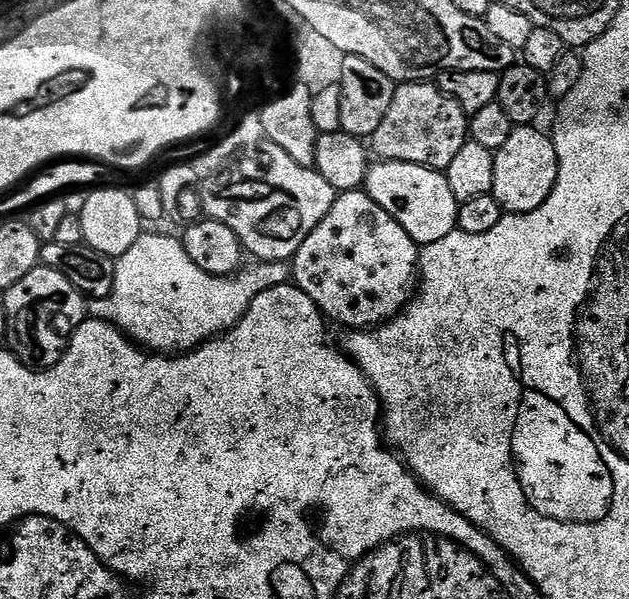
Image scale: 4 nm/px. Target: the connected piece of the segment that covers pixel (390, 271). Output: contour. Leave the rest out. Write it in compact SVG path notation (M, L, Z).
M363 190L355 192L342 192L337 195L335 202L330 206L330 214L326 214L326 218L322 218L322 222L315 228L306 238L306 242L302 242L302 246L297 250L296 255L290 261L292 267L291 279L297 288L301 288L307 296L320 307L320 311L333 325L345 324L348 330L371 330L387 324L388 321L394 319L404 311L410 300L410 291L408 287L413 287L414 281L418 276L418 261L420 258L420 248L410 238L410 234L406 234L406 230L402 230L402 226L390 214L386 214L386 210L382 210L382 206L378 206L378 202L374 202L374 198L370 198L368 193Z

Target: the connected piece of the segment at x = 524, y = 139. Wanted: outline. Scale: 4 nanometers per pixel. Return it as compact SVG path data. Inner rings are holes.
M513 127L510 138L506 138L506 143L494 153L494 186L490 194L498 201L505 213L515 214L538 210L538 206L542 206L542 202L546 202L546 198L550 198L554 190L559 165L560 159L554 150L552 137L547 131L544 133L536 128Z

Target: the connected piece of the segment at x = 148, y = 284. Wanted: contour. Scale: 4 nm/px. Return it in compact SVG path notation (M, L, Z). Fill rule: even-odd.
M160 236L156 240L157 248L153 250L148 256L148 268L124 268L124 266L117 267L116 270L116 285L112 288L112 292L103 301L104 308L109 312L107 315L112 316L124 316L127 312L153 312L156 316L124 316L121 320L118 320L119 327L123 329L125 333L131 339L135 340L137 344L143 346L148 350L155 350L160 354L172 354L177 350L191 350L193 348L199 348L201 344L231 330L237 322L244 317L244 313L251 304L253 291L250 290L250 286L246 279L240 277L240 274L233 274L231 276L211 276L206 270L202 270L202 266L198 266L194 262L194 258L190 258L190 254L186 254L184 249L183 239L177 238L176 240L172 236Z

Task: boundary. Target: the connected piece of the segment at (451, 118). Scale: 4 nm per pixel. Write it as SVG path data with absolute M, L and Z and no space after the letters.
M404 82L397 87L394 102L390 102L390 110L386 110L386 118L382 118L382 126L370 137L370 148L377 152L380 160L398 160L410 162L418 166L446 170L450 162L462 150L462 146L470 139L470 116L462 110L462 106L453 96L447 96L432 82Z

